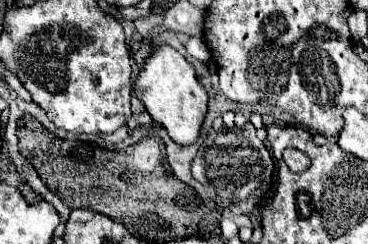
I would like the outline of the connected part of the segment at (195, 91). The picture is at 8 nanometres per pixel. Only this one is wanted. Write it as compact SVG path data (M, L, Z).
M163 45L153 51L153 55L145 61L145 67L139 71L135 81L135 93L143 101L151 119L167 129L169 137L181 145L193 145L199 137L203 119L207 115L207 91L199 83L195 75L195 67L173 47Z

